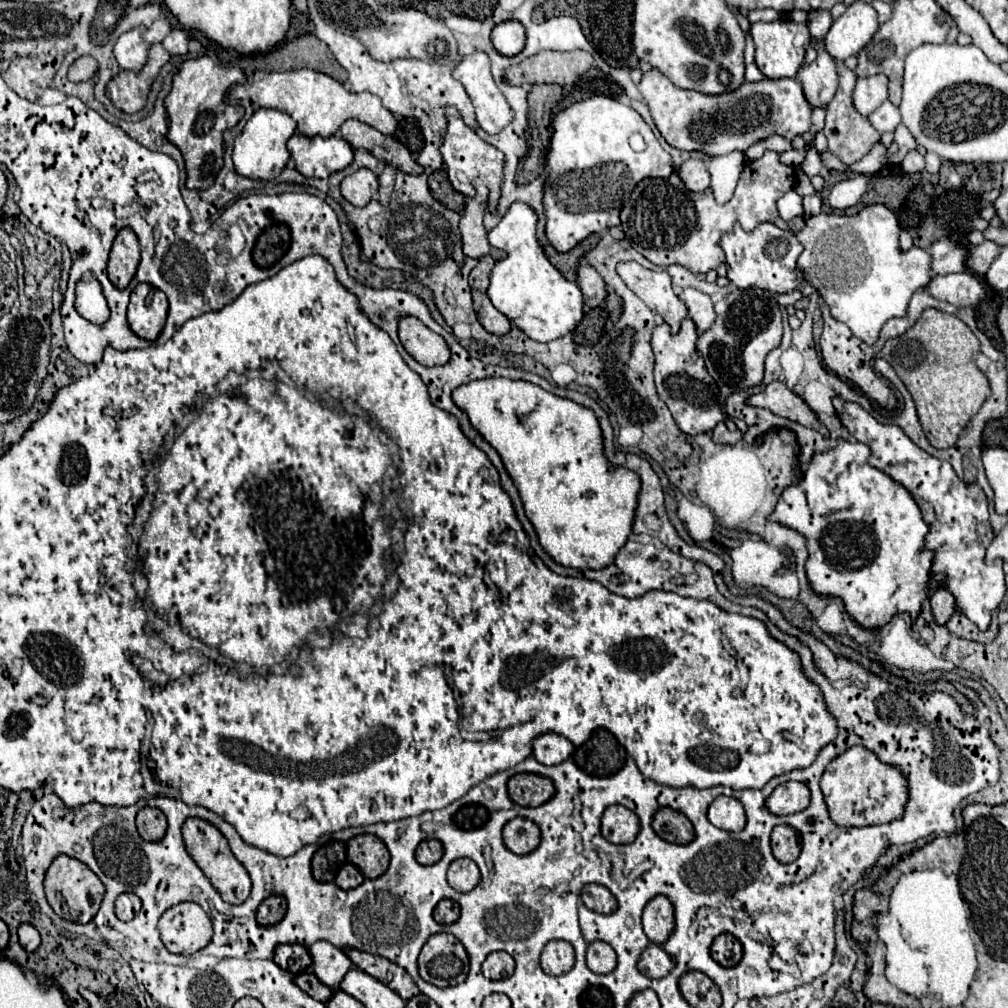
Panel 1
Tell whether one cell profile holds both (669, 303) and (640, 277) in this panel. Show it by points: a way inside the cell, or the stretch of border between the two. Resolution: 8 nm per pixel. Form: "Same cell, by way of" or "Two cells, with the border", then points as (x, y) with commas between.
Same cell, by way of (651, 289)

